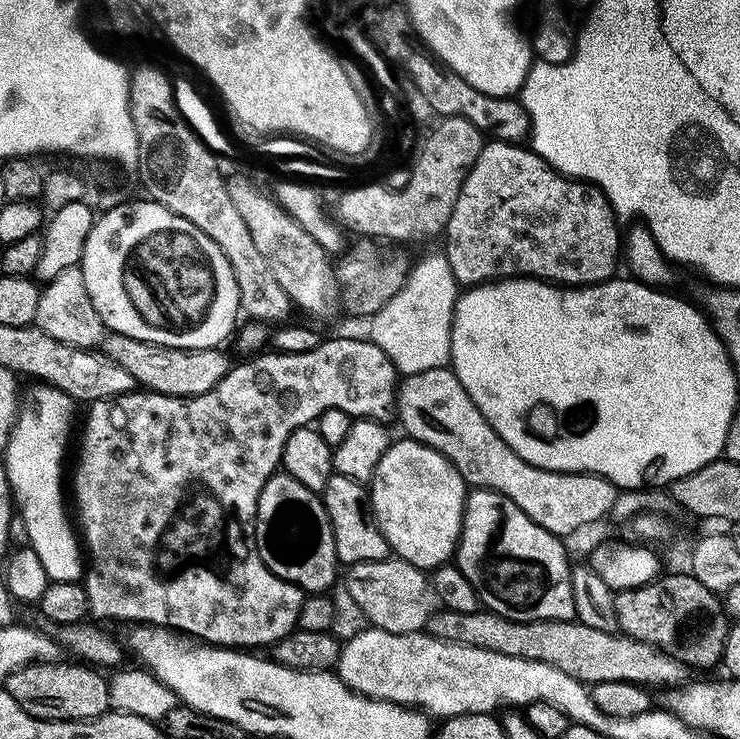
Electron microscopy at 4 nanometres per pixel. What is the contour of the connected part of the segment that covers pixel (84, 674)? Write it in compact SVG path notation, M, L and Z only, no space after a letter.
M65 662L55 663L33 663L22 665L21 668L14 670L5 678L2 683L3 691L8 692L14 698L14 702L18 702L18 706L22 706L22 710L26 710L31 716L37 716L40 720L92 720L96 716L102 716L105 712L109 711L110 705L108 702L108 685L107 679L103 680L99 676L95 667L89 666L84 662L74 662L78 664L64 664Z

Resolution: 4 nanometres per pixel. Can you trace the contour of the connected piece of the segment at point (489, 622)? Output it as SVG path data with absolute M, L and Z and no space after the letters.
M436 610L428 618L426 631L430 636L453 640L455 644L469 644L475 648L494 650L498 654L510 654L514 658L546 662L589 686L615 680L641 686L679 686L690 675L688 665L678 663L670 654L658 650L653 644L635 640L619 631L594 630L594 626L581 624L577 619L511 620L487 610L470 614Z

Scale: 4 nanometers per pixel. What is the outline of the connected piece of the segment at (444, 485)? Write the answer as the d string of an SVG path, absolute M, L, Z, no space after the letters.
M404 440L390 443L382 454L376 472L370 481L370 503L376 524L388 539L388 547L399 559L413 564L421 570L435 570L453 559L456 543L460 541L460 531L464 521L464 498L466 485L456 467L430 446L419 444L417 440Z

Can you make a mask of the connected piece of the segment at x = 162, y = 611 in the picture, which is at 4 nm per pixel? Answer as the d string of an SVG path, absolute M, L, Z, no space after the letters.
M348 336L342 337L341 340L325 339L314 350L306 350L302 354L268 350L245 360L248 360L245 364L233 363L226 378L222 378L218 386L214 386L201 396L187 398L163 396L157 392L137 390L109 400L94 400L87 405L88 417L84 420L84 433L80 436L80 461L76 464L76 477L73 480L71 477L70 488L71 491L72 488L76 491L74 520L78 525L78 532L87 555L88 552L92 555L90 558L87 557L86 575L82 583L88 595L88 611L93 617L101 616L104 620L136 620L132 622L139 622L144 626L163 626L180 634L189 632L192 635L189 637L208 646L223 646L237 650L256 650L259 649L256 648L259 644L271 646L282 637L296 631L298 610L302 610L306 593L298 586L278 578L278 574L271 572L258 554L256 549L258 494L262 494L262 486L266 486L268 479L281 467L288 435L296 428L311 425L326 410L342 410L353 418L371 418L381 422L393 419L396 410L398 373L388 355L371 338L351 340Z

